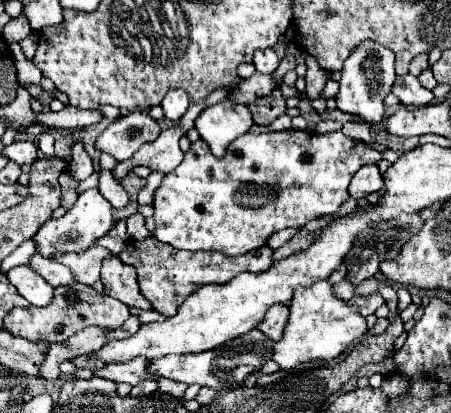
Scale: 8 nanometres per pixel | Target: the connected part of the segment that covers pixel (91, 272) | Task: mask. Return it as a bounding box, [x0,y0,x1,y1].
[53,247,111,285]

